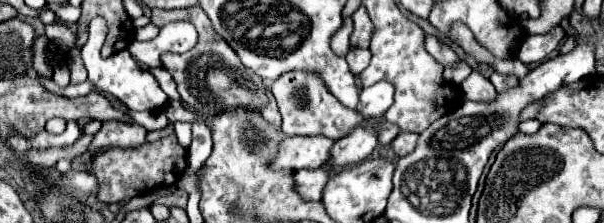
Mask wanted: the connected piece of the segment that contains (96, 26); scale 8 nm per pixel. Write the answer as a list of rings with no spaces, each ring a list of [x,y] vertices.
[[[95,17],[91,21],[91,25],[89,25],[89,41],[81,49],[81,57],[83,57],[85,69],[89,73],[89,81],[93,81],[99,91],[109,93],[109,95],[117,97],[119,101],[123,101],[131,111],[153,111],[153,109],[161,109],[161,105],[167,103],[167,95],[161,91],[157,79],[147,69],[141,69],[139,63],[129,53],[123,53],[121,51],[117,55],[107,57],[107,59],[101,57],[100,52],[107,33],[108,28],[103,23],[103,19]]]

